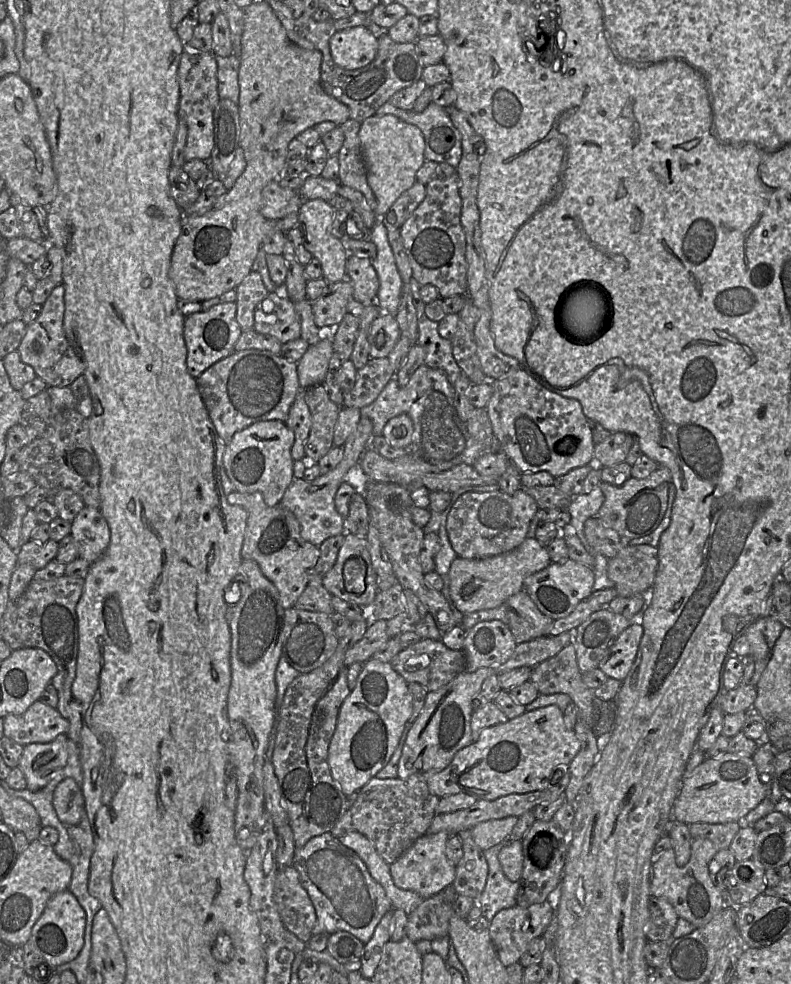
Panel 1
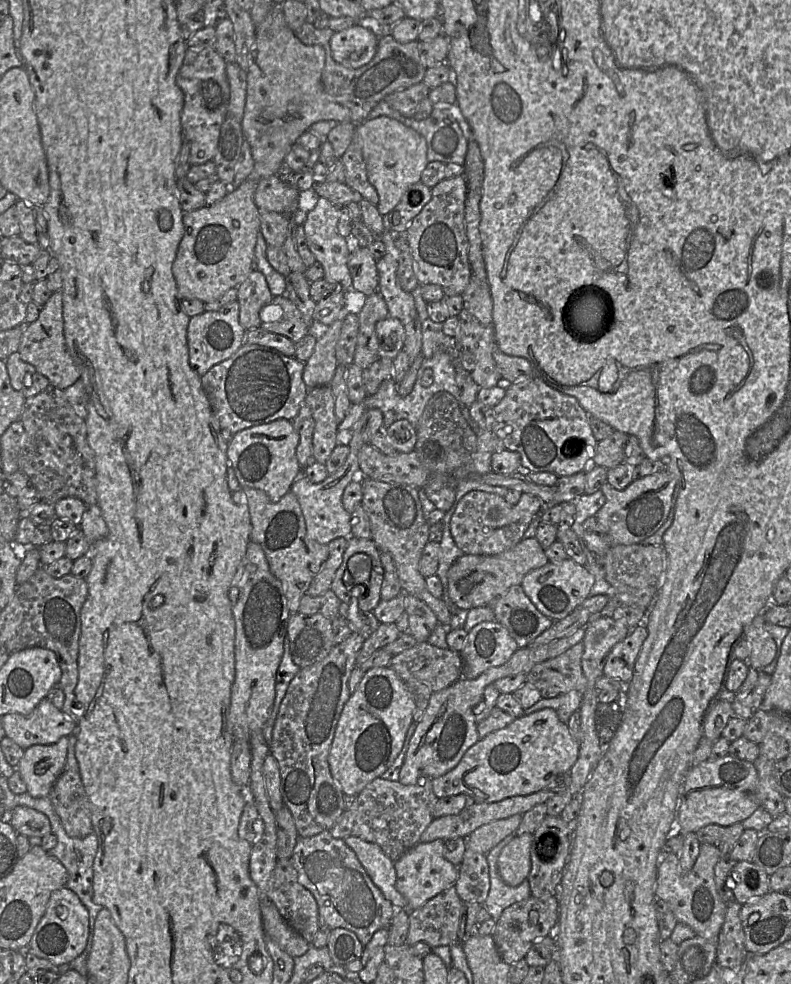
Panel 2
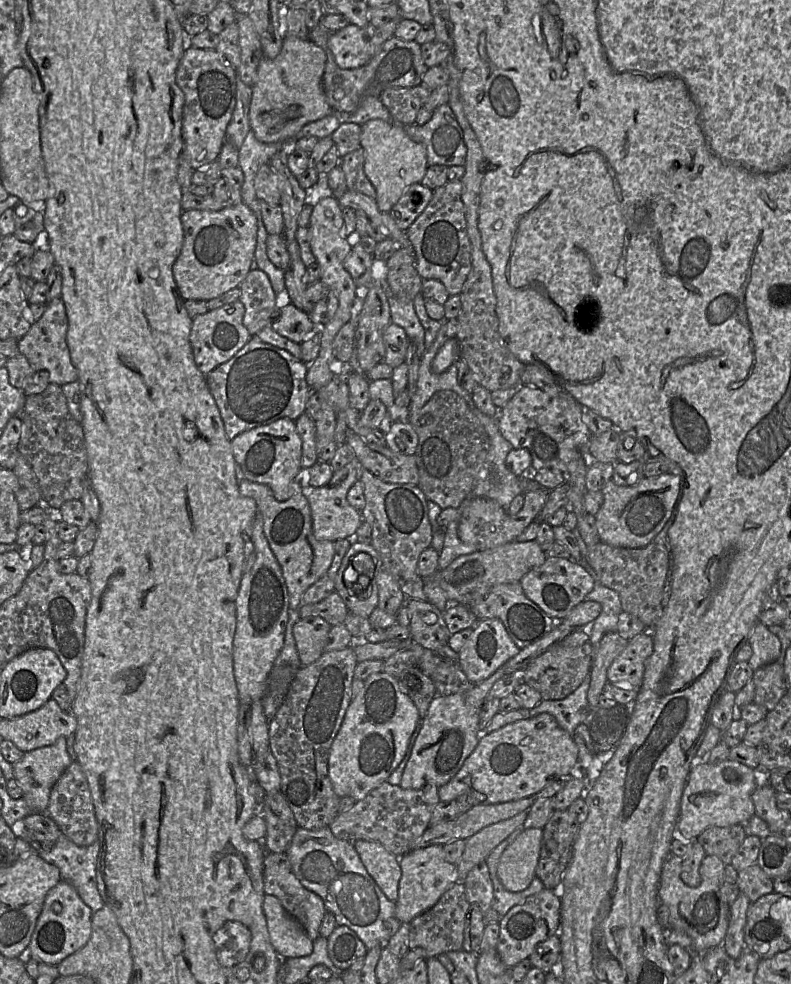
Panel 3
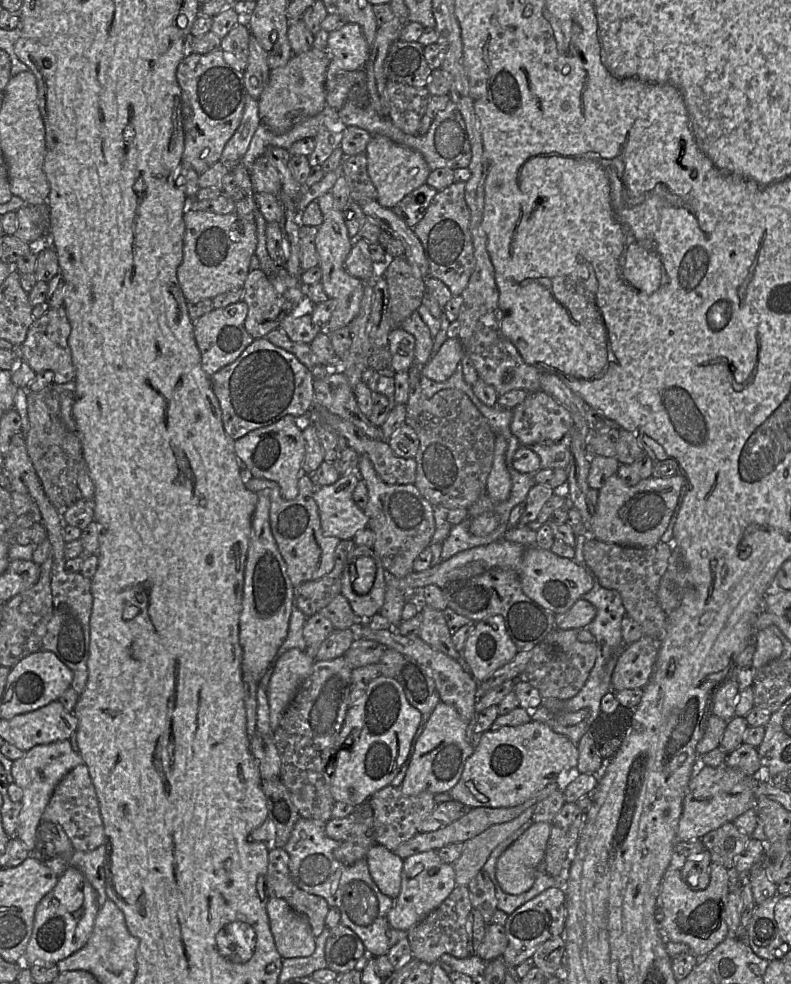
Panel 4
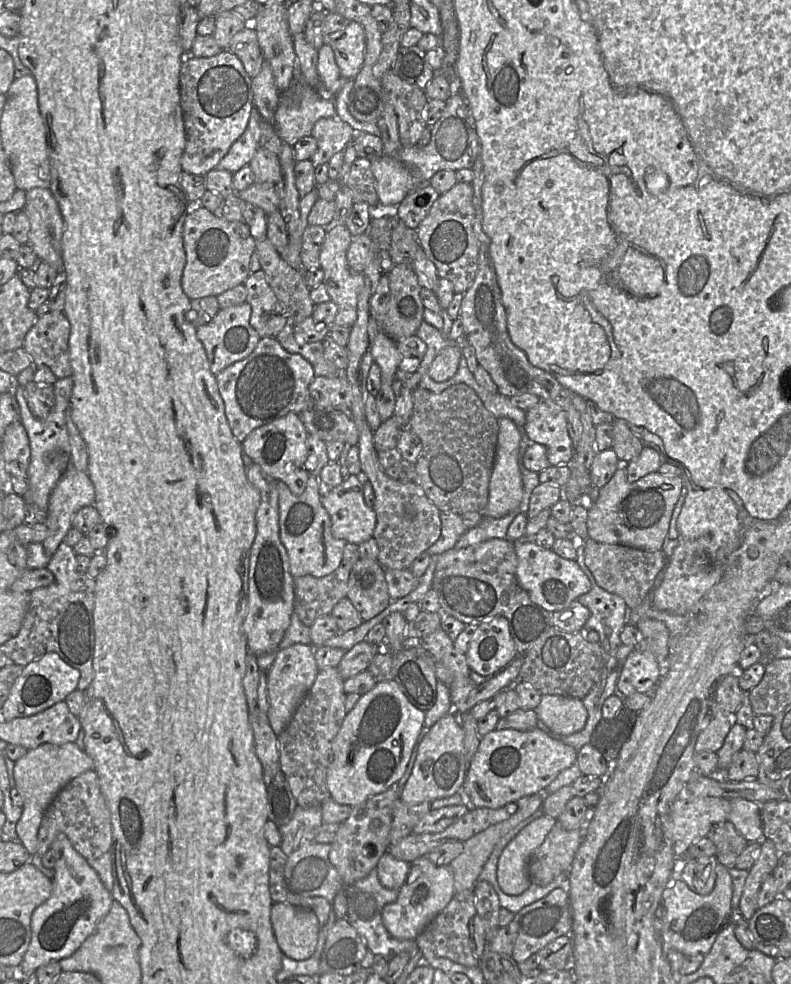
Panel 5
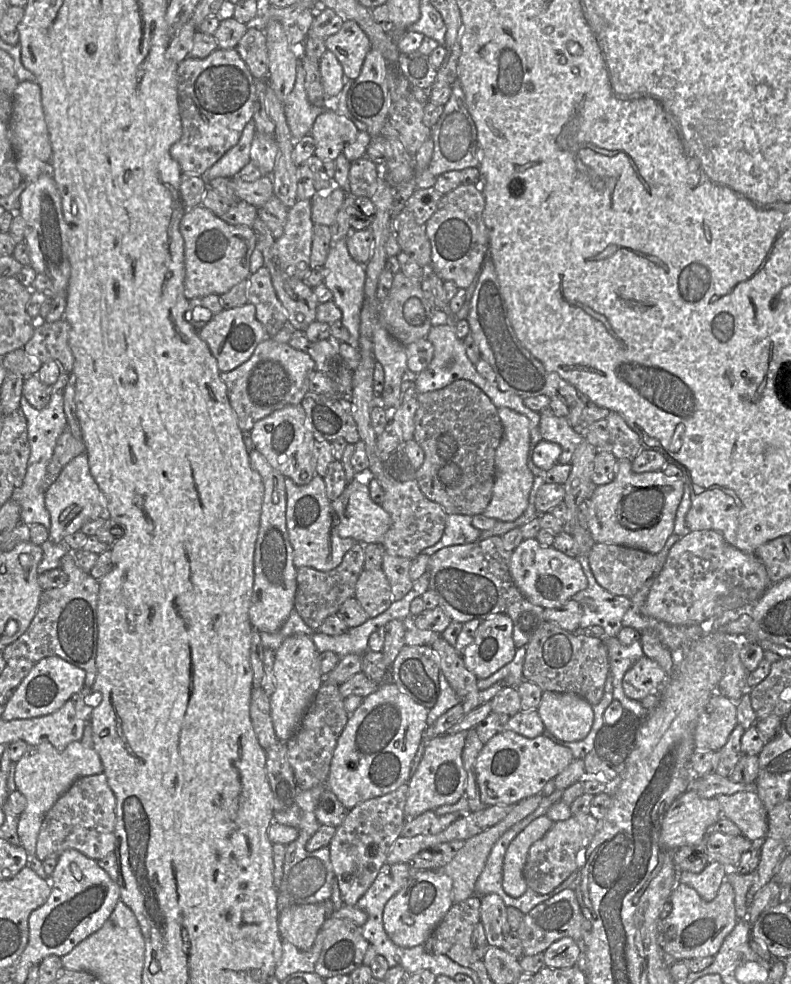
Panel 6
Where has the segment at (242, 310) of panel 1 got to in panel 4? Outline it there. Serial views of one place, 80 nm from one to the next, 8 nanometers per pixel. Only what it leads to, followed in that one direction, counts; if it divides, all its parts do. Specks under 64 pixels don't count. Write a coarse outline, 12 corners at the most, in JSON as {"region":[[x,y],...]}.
{"region":[[251,270],[243,285],[245,329],[263,338],[286,312],[270,278]]}

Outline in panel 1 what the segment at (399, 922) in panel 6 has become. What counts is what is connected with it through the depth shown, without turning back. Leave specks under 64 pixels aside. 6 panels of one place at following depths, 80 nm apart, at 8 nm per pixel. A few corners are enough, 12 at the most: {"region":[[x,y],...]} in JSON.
{"region":[[450,834],[419,837],[390,874],[402,890],[428,899],[451,886]]}

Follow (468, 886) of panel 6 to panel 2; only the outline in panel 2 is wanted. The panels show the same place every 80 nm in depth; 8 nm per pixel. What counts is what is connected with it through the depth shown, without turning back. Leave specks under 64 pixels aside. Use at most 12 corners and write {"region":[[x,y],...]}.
{"region":[[522,814],[480,826],[464,838],[466,849],[486,855],[515,833]]}

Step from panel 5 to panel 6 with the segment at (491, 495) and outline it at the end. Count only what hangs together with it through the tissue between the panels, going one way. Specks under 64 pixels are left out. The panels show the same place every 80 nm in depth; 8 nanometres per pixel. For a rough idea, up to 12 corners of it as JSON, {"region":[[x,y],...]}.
{"region":[[498,410],[503,436],[482,514],[514,521],[527,509],[529,419]]}

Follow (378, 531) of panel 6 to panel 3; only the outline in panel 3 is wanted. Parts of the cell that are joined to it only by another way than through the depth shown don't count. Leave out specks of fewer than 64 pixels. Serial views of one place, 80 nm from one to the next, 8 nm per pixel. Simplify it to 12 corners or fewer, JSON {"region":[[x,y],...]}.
{"region":[[355,458],[322,487],[302,486],[318,540],[354,539],[364,521],[347,501]]}

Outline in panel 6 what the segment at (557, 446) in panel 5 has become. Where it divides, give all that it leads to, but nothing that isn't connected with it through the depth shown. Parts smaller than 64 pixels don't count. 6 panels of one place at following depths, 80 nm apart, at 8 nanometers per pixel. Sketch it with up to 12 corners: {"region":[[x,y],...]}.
{"region":[[540,412],[542,440],[561,446],[558,463],[571,464],[585,438],[566,417]]}

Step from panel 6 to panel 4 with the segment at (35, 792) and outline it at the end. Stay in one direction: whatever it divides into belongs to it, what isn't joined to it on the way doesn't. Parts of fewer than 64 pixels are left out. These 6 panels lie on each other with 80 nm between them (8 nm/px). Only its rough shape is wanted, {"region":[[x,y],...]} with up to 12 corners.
{"region":[[69,740],[13,761],[22,789],[16,836],[28,851],[54,789],[83,758]]}

